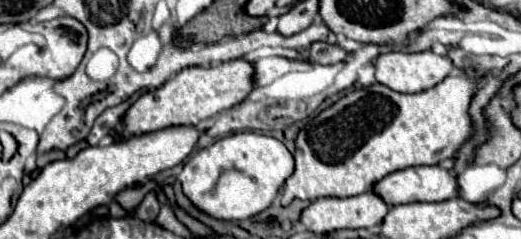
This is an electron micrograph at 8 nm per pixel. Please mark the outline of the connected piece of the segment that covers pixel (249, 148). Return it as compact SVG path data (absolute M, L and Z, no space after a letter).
M238 132L202 148L184 164L178 180L192 204L206 214L220 220L244 220L264 212L292 172L294 156L280 140L256 132Z

